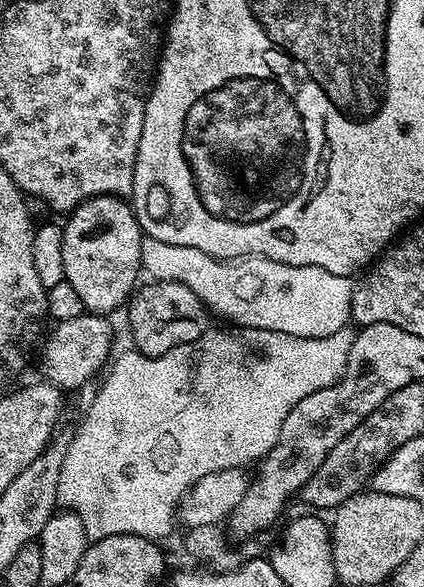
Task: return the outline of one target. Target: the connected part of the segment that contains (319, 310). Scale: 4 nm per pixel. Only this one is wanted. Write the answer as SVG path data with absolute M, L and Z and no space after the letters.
M149 238L142 241L142 266L145 275L150 275L147 277L155 281L171 280L188 286L188 290L192 290L192 294L196 294L196 298L200 298L200 302L204 302L204 306L215 317L223 316L226 319L223 321L234 326L276 330L300 338L324 338L328 334L343 331L352 320L350 303L354 284L351 277L328 274L328 270L316 266L292 266L265 258L218 260L192 246L176 246Z

